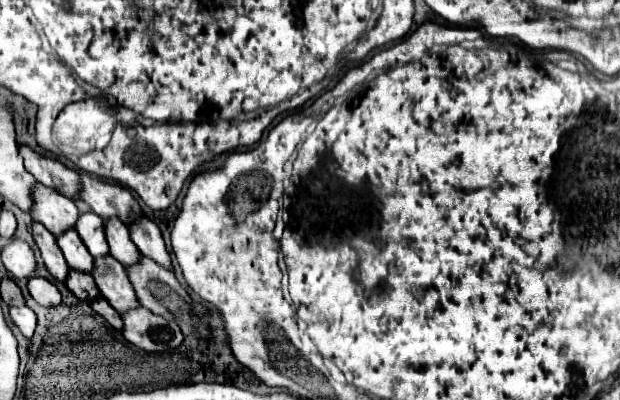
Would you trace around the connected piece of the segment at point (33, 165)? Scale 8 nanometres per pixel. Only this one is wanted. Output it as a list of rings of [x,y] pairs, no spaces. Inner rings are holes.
[[[22,144],[20,154],[24,158],[24,168],[44,186],[50,186],[58,190],[60,194],[68,198],[76,198],[78,194],[78,172],[72,168],[66,168],[56,158],[50,158],[46,154],[40,154],[32,150],[30,146]]]

